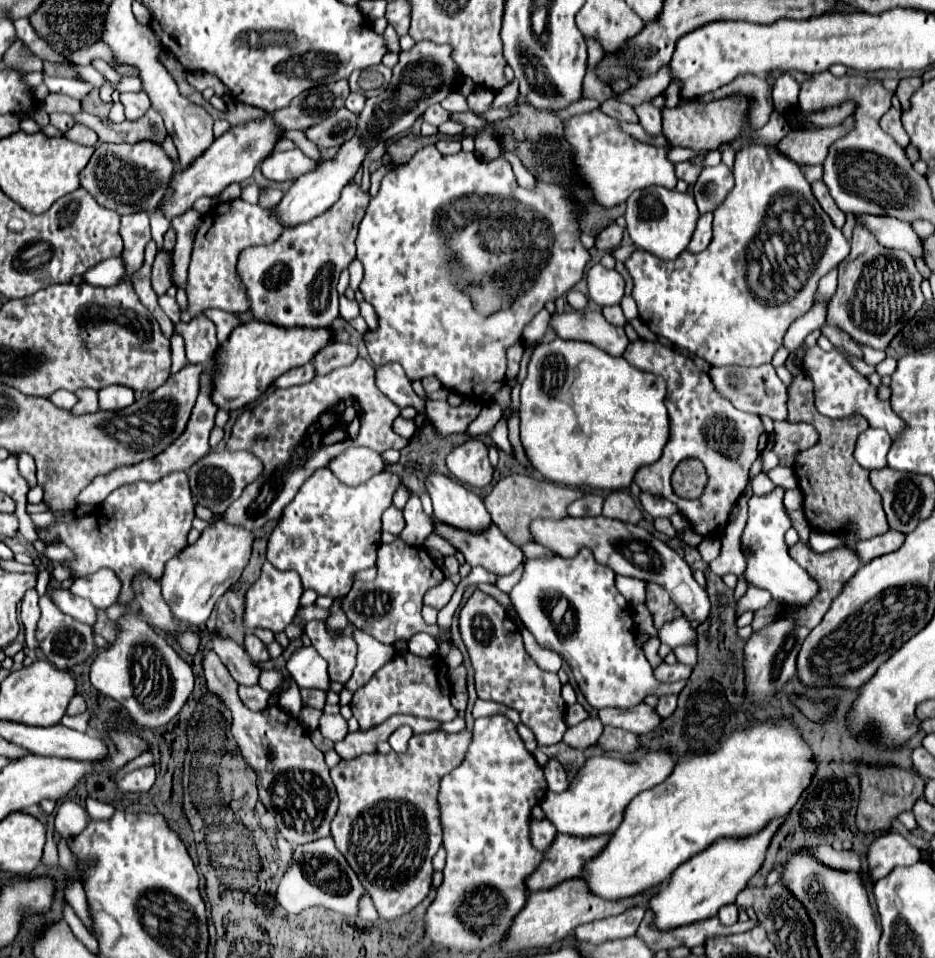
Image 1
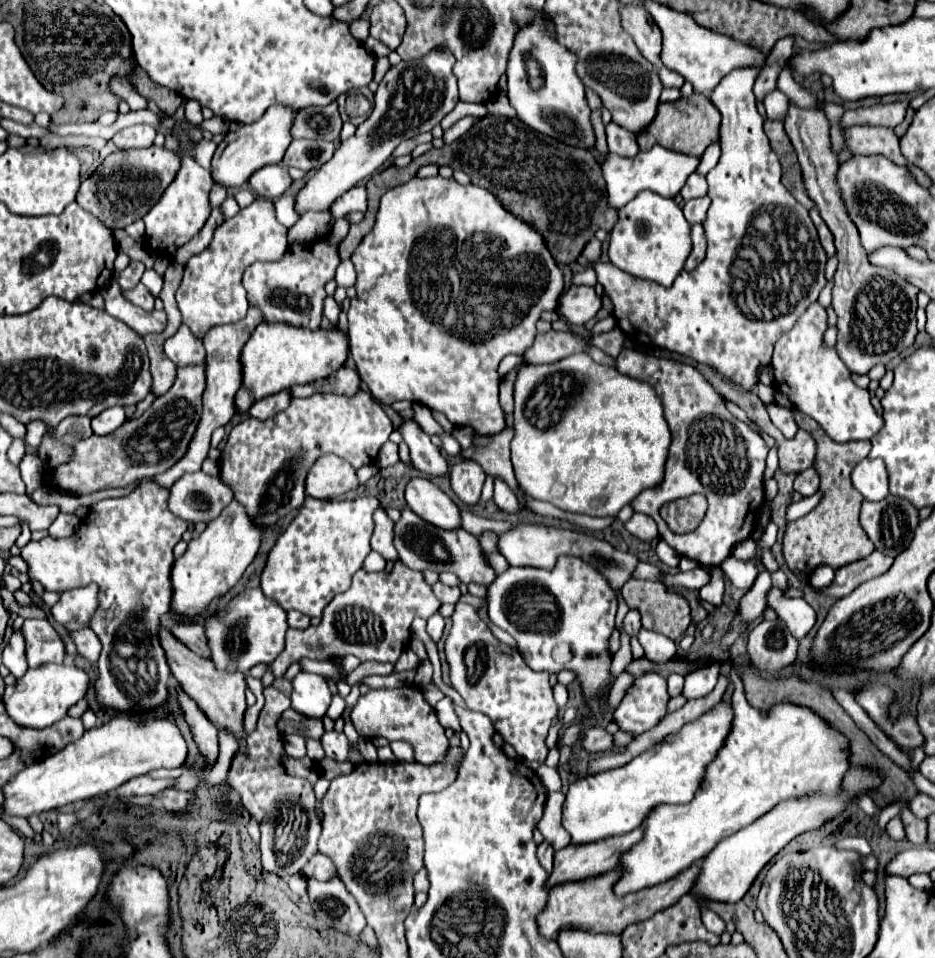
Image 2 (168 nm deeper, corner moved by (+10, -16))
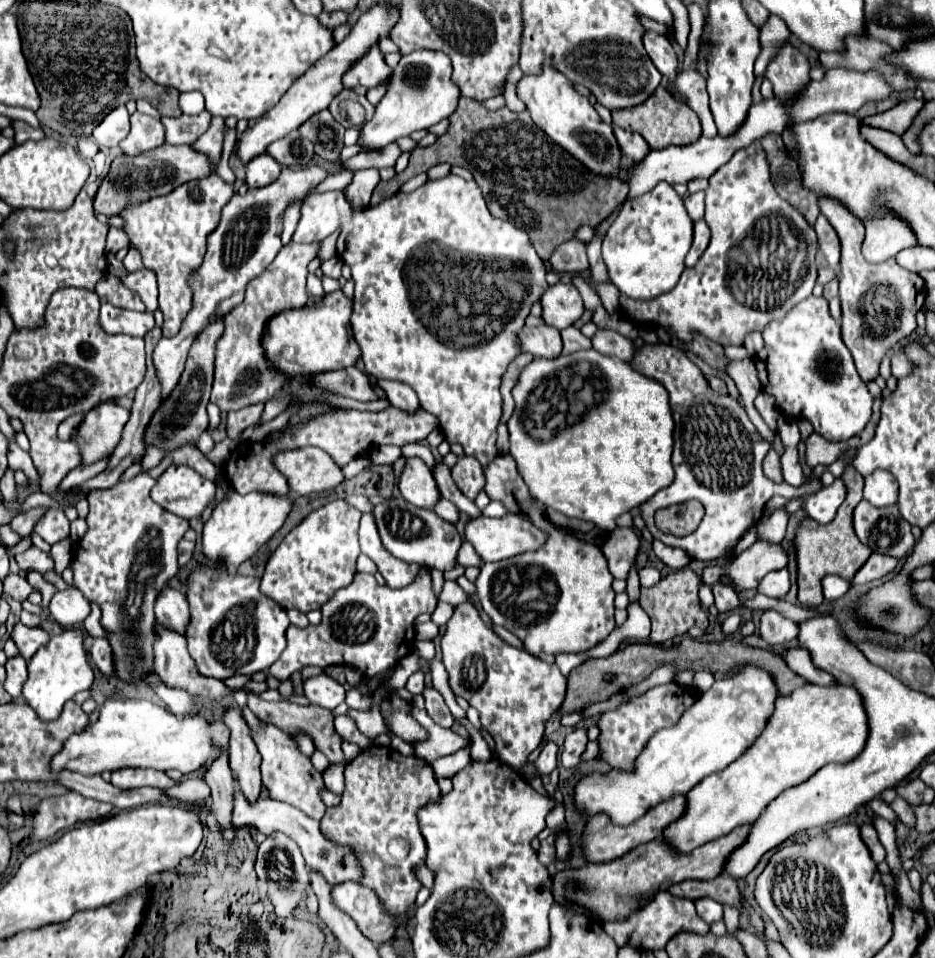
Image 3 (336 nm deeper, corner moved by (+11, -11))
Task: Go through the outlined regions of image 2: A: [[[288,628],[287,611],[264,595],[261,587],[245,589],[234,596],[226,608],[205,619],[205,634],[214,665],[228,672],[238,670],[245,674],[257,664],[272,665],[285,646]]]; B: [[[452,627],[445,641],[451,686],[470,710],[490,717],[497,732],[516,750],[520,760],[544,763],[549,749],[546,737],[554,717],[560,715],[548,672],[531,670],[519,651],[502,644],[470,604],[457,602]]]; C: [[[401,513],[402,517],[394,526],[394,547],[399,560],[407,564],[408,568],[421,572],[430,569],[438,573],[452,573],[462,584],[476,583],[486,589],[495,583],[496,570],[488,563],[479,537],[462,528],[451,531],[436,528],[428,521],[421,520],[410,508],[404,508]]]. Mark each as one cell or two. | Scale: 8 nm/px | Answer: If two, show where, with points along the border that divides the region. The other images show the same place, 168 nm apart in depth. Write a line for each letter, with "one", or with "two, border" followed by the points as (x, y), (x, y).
A: one
B: one
C: one

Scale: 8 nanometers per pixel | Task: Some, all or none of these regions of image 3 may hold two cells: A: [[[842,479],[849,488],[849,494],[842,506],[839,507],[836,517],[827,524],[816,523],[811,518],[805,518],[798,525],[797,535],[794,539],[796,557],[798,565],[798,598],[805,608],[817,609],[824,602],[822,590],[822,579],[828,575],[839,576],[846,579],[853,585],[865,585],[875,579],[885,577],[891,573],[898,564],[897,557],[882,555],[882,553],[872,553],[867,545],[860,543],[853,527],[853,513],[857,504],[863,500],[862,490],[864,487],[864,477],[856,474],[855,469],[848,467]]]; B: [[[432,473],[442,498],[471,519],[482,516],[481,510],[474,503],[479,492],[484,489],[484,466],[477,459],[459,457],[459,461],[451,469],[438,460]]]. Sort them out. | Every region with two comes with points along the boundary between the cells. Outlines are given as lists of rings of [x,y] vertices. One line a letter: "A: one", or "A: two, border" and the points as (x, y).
A: two, border (872, 554), (856, 571), (852, 581)
B: two, border (450, 469), (451, 478), (455, 485), (473, 502)

